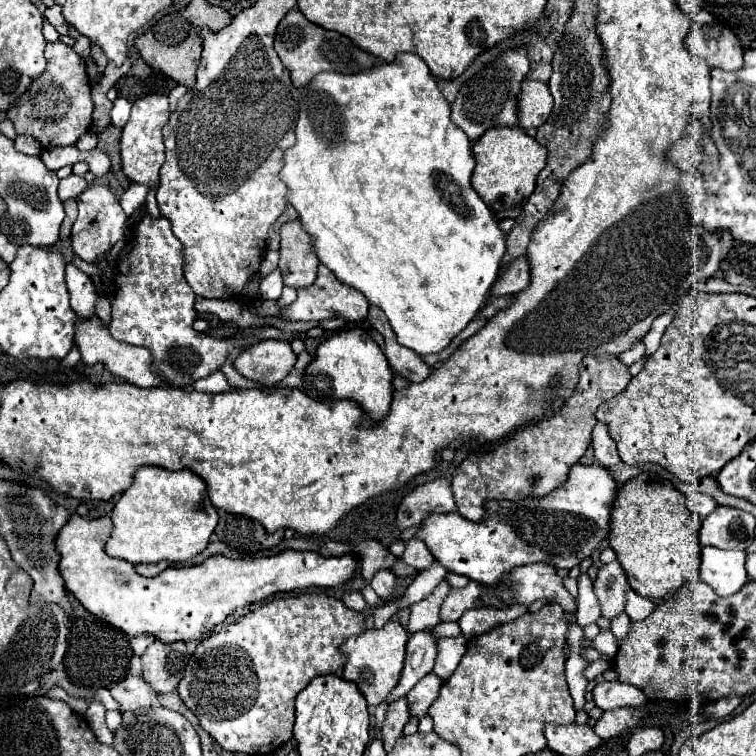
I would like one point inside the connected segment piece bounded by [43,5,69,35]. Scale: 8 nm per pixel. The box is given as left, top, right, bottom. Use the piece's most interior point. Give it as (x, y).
(53, 14)

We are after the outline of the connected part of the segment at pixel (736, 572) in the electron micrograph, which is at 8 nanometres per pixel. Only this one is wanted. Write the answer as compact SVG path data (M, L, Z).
M707 545L701 549L699 575L721 597L733 595L749 579L745 571L745 555L747 553L723 551L719 547Z

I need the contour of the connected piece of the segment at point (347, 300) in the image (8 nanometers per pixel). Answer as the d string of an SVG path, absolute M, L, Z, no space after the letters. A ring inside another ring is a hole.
M319 265L319 275L311 287L297 289L297 299L287 305L287 309L279 315L281 321L323 321L323 319L335 319L341 317L345 321L363 321L369 313L369 301L363 293L357 289L351 289L335 279L335 273L327 269L325 265Z

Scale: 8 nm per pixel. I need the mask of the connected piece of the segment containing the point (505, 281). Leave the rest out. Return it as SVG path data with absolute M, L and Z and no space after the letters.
M519 257L507 265L505 271L501 271L499 279L491 287L491 295L503 297L503 295L513 295L529 285L529 265L527 257Z

